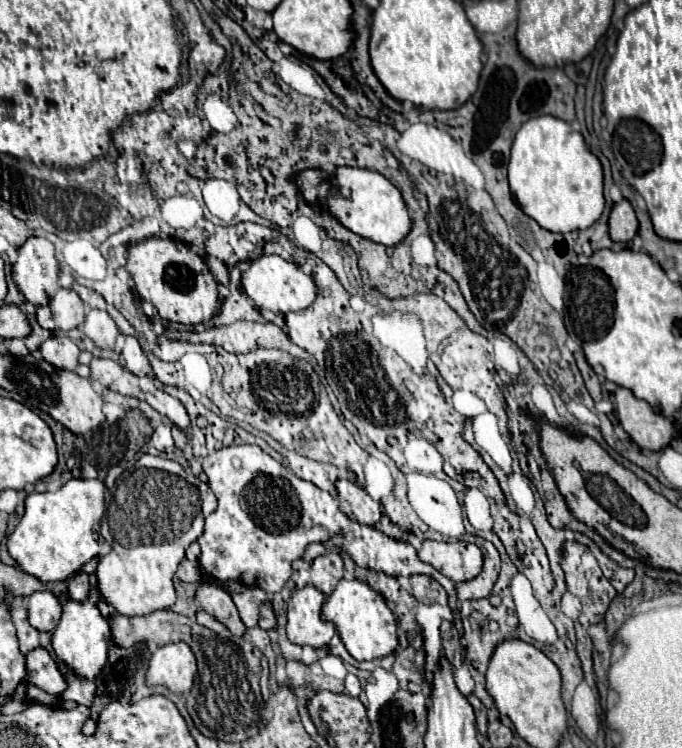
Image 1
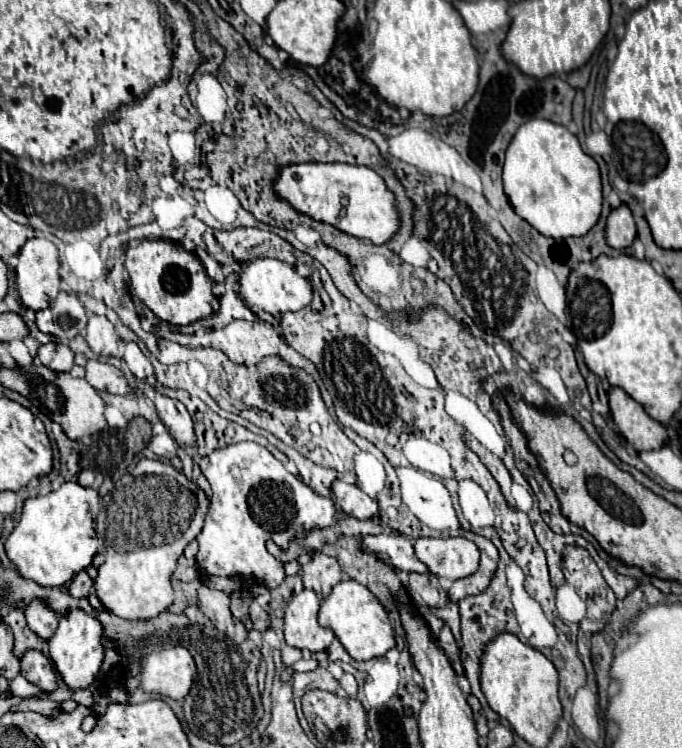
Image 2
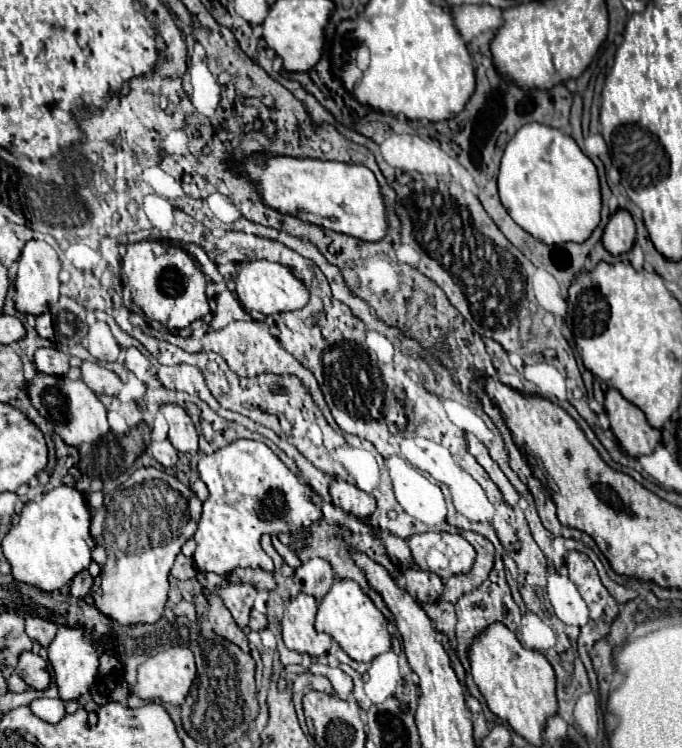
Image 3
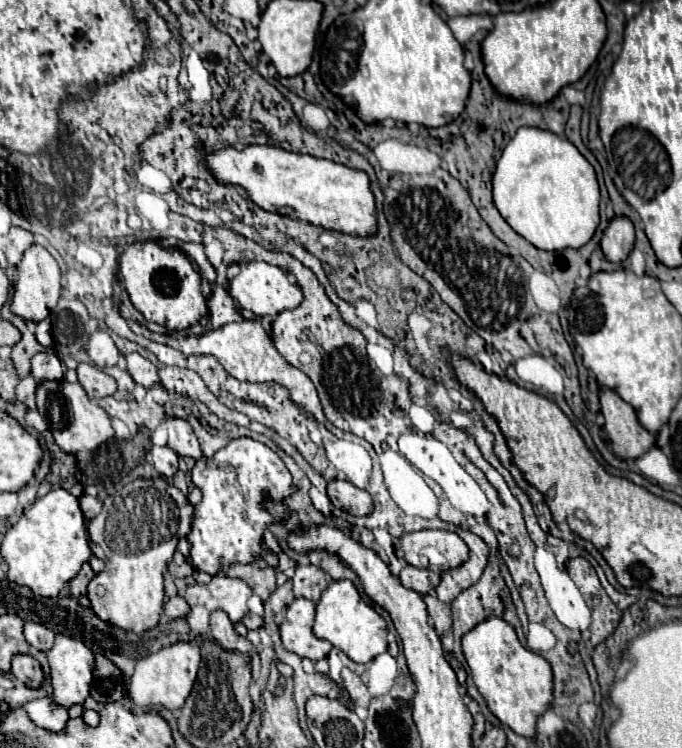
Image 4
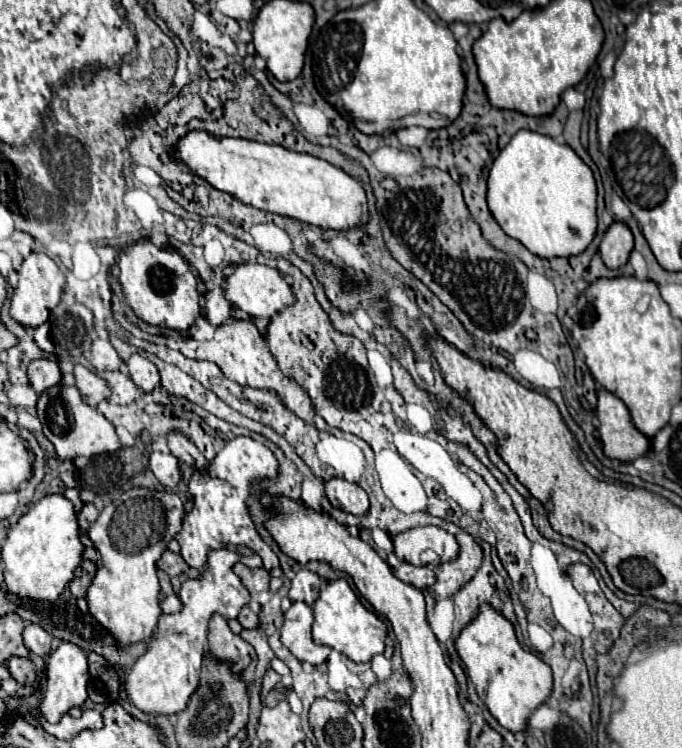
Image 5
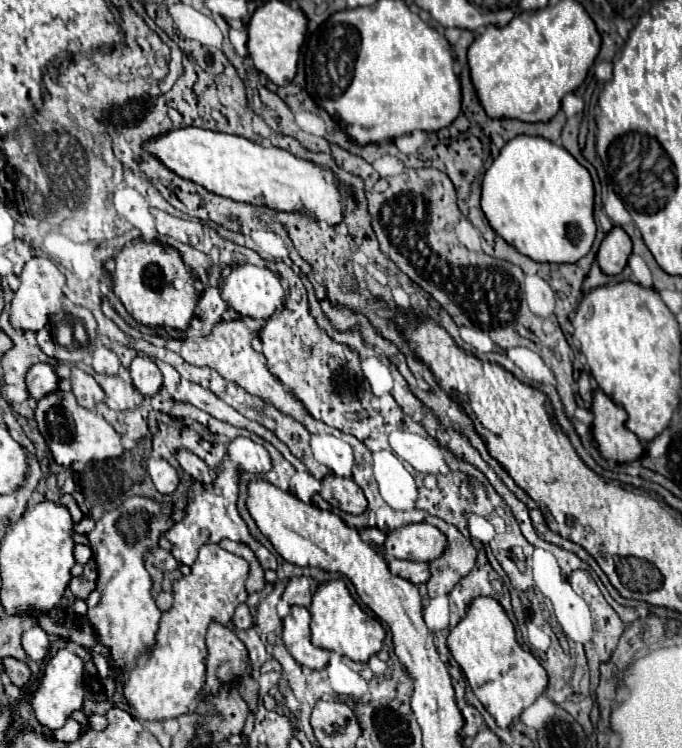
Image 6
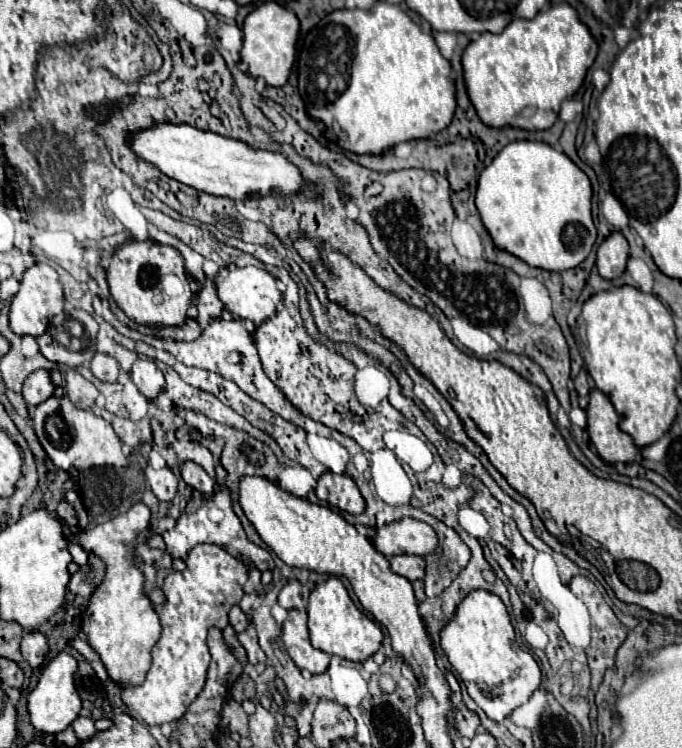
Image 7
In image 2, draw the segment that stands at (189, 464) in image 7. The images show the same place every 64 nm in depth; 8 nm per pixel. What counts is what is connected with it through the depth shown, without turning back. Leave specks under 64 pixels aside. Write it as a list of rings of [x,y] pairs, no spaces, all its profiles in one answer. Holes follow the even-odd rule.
[[[136,380],[136,388],[142,392],[144,398],[148,398],[158,408],[156,412],[162,418],[162,422],[168,426],[168,430],[170,430],[172,438],[176,440],[176,444],[180,448],[192,446],[194,440],[196,440],[194,422],[192,422],[190,414],[186,412],[186,406],[180,400],[172,400],[168,396],[162,396],[146,380]]]

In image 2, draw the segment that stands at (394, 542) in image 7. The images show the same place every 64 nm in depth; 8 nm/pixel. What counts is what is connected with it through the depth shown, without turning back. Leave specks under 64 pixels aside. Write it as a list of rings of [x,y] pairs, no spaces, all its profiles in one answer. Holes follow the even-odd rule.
[[[418,538],[414,544],[416,556],[438,578],[460,580],[478,570],[480,552],[474,542],[458,538]]]

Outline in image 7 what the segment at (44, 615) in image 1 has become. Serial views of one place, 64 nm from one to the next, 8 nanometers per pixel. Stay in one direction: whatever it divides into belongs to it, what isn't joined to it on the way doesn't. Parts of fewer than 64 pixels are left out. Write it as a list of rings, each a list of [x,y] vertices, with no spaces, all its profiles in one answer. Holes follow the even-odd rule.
[[[38,630],[38,632],[26,632],[22,638],[22,656],[24,660],[28,660],[28,664],[32,668],[40,666],[44,662],[48,654],[48,644],[46,644],[46,636]]]

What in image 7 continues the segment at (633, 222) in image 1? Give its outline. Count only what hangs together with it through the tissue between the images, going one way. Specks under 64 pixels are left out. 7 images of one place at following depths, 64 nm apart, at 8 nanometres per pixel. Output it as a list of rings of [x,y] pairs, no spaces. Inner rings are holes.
[[[612,232],[598,248],[598,256],[596,256],[596,266],[602,278],[606,280],[614,280],[618,278],[628,262],[628,240],[624,238],[622,232]]]

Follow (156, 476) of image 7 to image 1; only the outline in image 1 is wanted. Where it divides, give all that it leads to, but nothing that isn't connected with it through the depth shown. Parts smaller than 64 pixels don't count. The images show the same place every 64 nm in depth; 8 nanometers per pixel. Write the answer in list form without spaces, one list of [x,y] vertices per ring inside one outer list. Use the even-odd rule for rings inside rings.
[[[162,422],[154,428],[154,434],[152,434],[152,444],[156,446],[156,450],[162,450],[166,454],[172,454],[176,450],[174,446],[174,440],[172,440],[172,432],[170,432],[172,424],[170,422]]]

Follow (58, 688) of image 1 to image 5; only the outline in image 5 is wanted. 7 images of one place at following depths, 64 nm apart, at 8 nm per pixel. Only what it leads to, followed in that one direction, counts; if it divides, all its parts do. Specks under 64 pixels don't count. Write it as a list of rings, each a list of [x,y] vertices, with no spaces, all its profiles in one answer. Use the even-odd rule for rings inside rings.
[[[18,656],[10,658],[8,670],[10,670],[12,678],[22,686],[32,686],[36,682],[36,666],[30,658],[18,658]]]

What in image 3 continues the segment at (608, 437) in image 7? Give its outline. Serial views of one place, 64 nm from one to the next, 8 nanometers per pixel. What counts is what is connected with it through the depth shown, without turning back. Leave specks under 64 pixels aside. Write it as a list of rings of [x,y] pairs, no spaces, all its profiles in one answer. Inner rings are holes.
[[[618,390],[606,392],[604,402],[606,414],[610,418],[610,426],[614,436],[618,438],[620,446],[634,458],[642,454],[652,454],[654,448],[662,440],[662,432],[652,428],[644,416],[644,412],[628,402]]]

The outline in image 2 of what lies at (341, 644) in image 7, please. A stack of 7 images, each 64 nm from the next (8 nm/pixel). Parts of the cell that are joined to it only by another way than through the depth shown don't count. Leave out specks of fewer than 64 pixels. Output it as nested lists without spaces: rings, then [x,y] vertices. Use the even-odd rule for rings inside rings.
[[[342,580],[334,586],[332,594],[322,602],[320,606],[320,616],[318,616],[320,626],[328,626],[334,630],[336,638],[342,642],[346,652],[354,660],[372,660],[384,656],[390,648],[396,646],[394,640],[394,630],[388,618],[388,612],[384,606],[378,602],[378,598],[362,584],[356,580]]]

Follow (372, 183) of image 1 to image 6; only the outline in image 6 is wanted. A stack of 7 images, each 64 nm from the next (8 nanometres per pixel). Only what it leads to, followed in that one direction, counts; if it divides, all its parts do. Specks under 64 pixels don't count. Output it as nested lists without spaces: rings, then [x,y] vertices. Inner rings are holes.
[[[194,126],[172,130],[170,134],[146,142],[144,148],[178,176],[236,202],[268,206],[276,212],[312,212],[318,222],[328,222],[330,226],[340,224],[344,218],[342,190],[336,176],[332,182],[326,182],[326,172],[330,170],[310,160],[296,158],[282,148],[262,146],[242,136]]]

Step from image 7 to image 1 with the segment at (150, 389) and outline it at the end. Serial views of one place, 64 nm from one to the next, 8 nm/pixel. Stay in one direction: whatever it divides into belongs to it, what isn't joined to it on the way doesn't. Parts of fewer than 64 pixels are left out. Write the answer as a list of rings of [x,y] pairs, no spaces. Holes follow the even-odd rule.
[[[126,336],[122,348],[122,360],[124,360],[124,368],[136,376],[146,376],[150,372],[150,362],[134,336]]]

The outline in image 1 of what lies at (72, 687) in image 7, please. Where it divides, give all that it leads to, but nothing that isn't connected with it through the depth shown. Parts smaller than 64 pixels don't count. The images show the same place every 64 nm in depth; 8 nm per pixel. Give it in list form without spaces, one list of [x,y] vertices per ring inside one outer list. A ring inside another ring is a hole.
[[[89,574],[90,594],[84,602],[72,602],[66,600],[64,608],[62,608],[62,618],[54,630],[52,636],[52,646],[56,656],[68,664],[68,668],[72,672],[76,672],[78,676],[86,676],[86,678],[96,678],[98,672],[102,670],[102,666],[108,660],[108,642],[110,642],[110,626],[108,620],[100,614],[98,610],[98,600],[100,600],[100,592],[96,588],[96,574]]]

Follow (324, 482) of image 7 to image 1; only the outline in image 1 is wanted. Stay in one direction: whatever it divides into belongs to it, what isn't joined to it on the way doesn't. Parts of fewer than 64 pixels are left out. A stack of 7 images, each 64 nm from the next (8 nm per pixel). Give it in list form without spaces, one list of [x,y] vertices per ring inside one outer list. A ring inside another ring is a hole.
[[[338,480],[338,500],[340,500],[340,510],[350,518],[360,524],[374,526],[380,516],[382,516],[382,506],[372,500],[364,488],[350,480]]]

